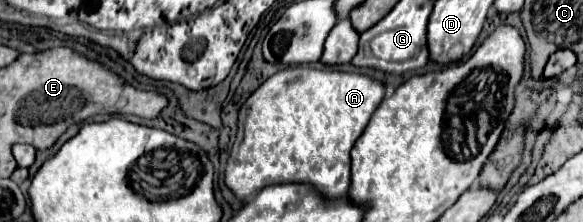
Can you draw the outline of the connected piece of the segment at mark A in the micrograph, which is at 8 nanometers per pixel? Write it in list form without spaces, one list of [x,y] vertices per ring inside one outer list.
[[[284,68],[270,76],[240,108],[238,132],[228,156],[224,182],[234,196],[246,202],[272,184],[310,184],[326,198],[342,198],[350,186],[350,150],[368,126],[384,98],[384,84],[364,74],[346,74],[310,68]]]

